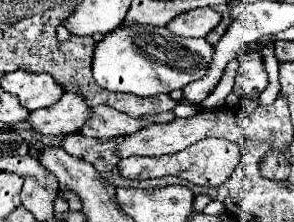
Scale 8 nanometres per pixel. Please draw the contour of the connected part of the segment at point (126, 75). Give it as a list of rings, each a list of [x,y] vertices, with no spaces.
[[[130,25],[104,35],[96,45],[92,71],[102,89],[134,95],[160,95],[184,89],[194,79],[202,79],[210,69],[212,57],[214,47],[208,39],[184,39],[166,31],[166,27]]]

